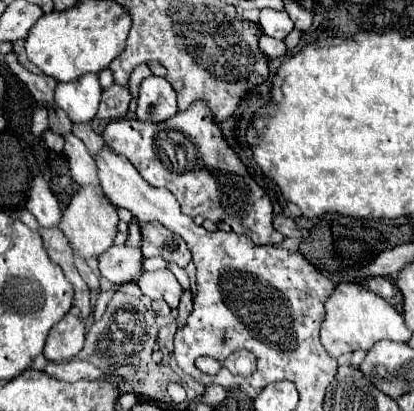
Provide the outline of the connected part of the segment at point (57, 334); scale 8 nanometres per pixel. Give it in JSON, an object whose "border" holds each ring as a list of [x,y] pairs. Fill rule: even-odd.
{"border":[[[65,314],[61,322],[57,322],[45,344],[45,356],[51,362],[65,362],[75,358],[85,344],[85,322],[75,318],[73,314]]]}

